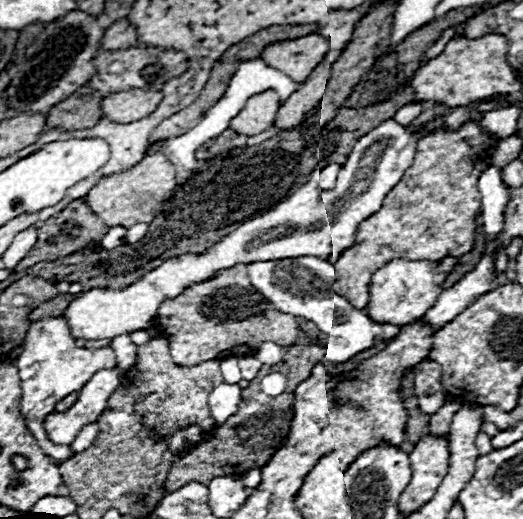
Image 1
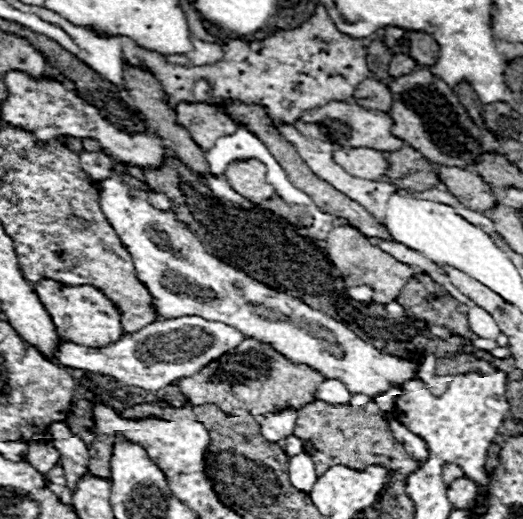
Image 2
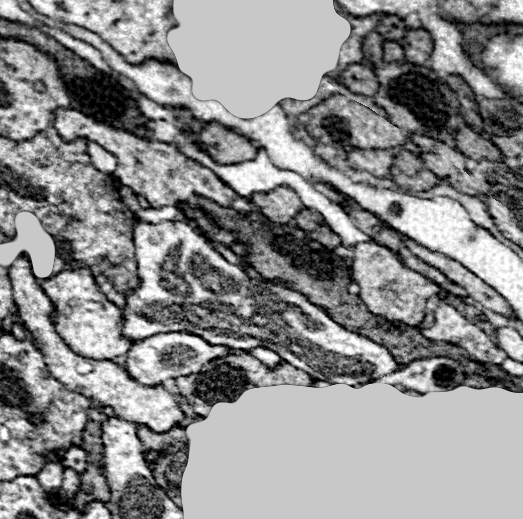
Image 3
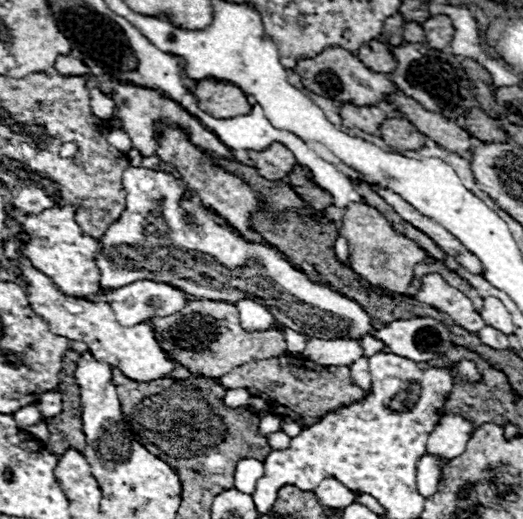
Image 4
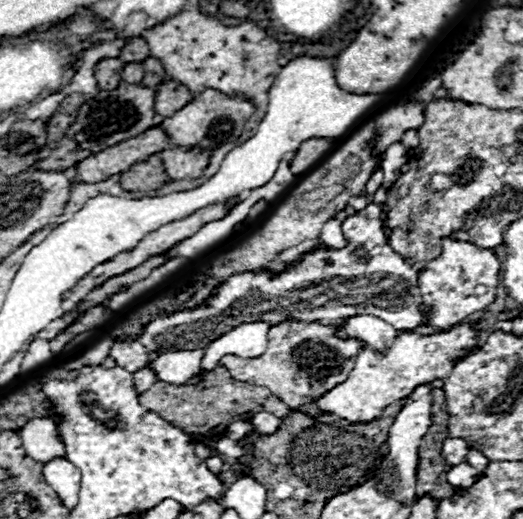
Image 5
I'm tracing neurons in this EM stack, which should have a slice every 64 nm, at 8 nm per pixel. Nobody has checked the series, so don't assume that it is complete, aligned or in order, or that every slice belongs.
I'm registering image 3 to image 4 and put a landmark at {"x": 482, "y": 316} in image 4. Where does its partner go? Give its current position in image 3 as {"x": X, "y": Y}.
{"x": 499, "y": 348}

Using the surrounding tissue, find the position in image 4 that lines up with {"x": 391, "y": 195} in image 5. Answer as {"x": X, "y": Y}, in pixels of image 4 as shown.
{"x": 122, "y": 162}

